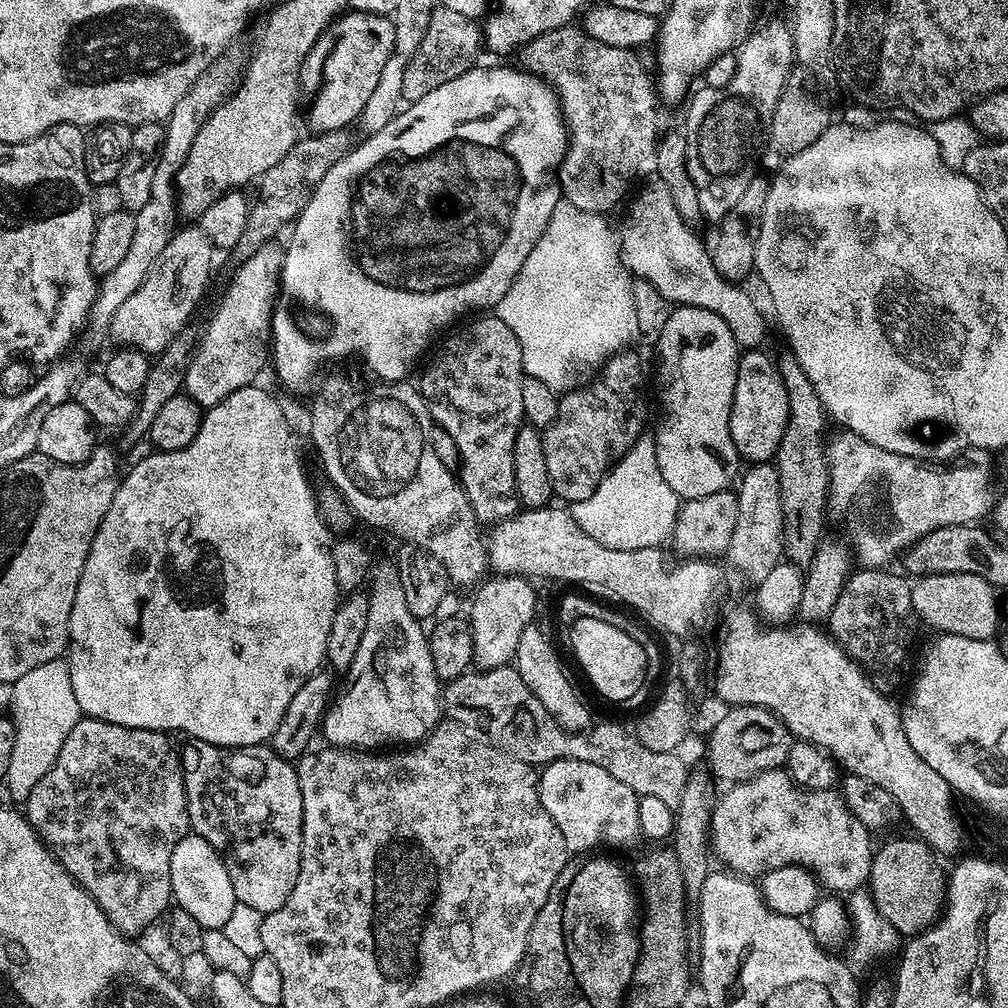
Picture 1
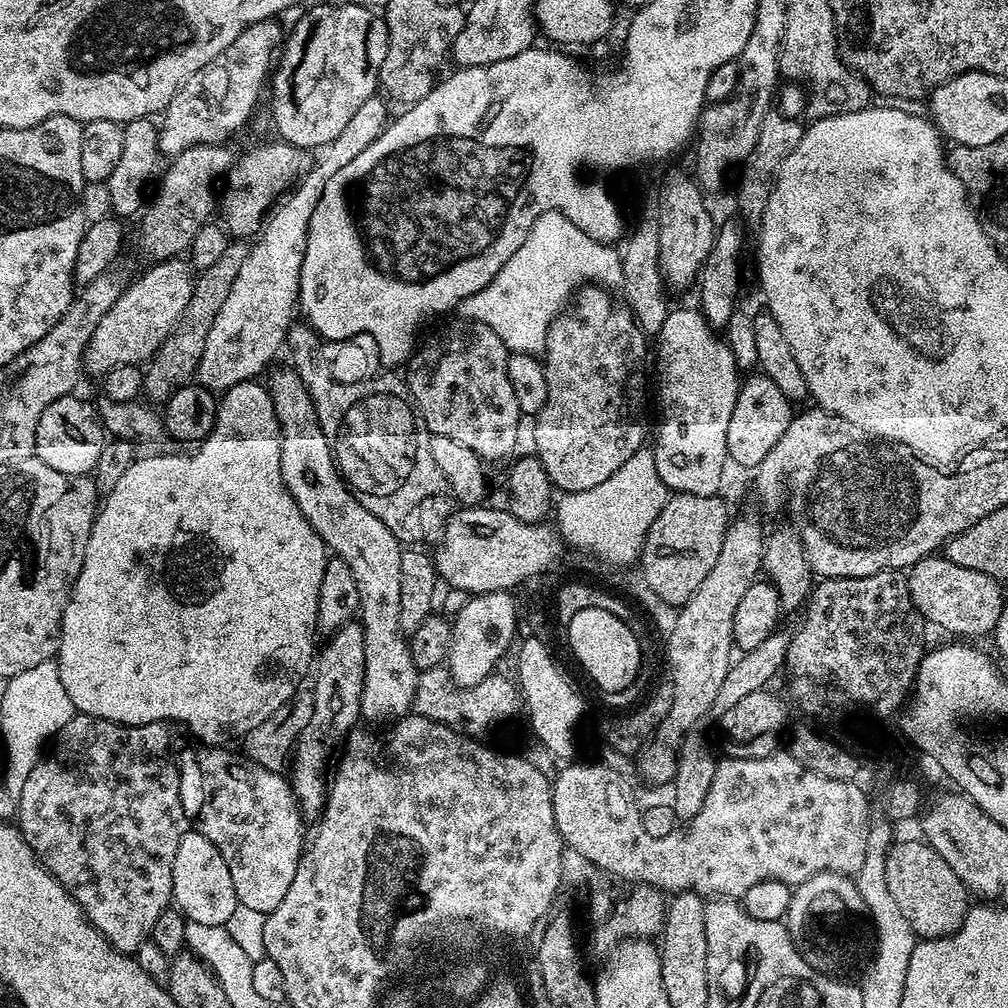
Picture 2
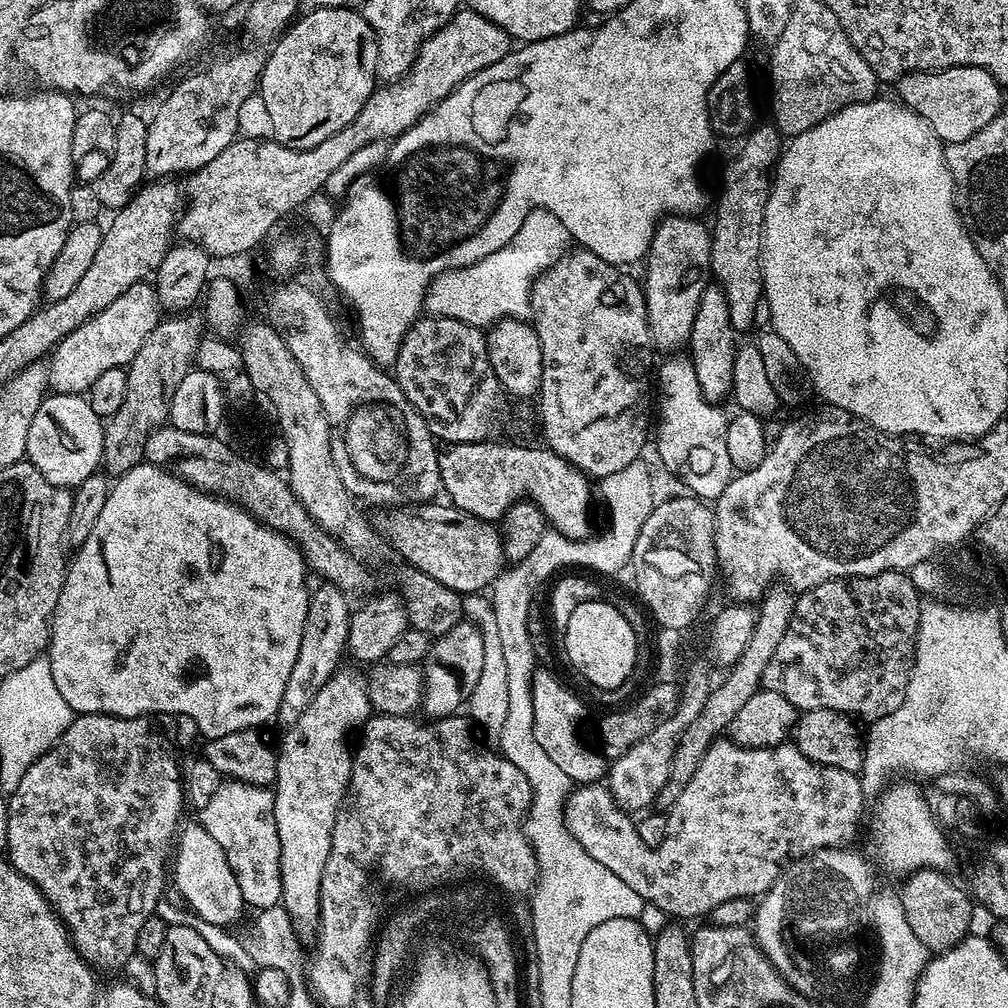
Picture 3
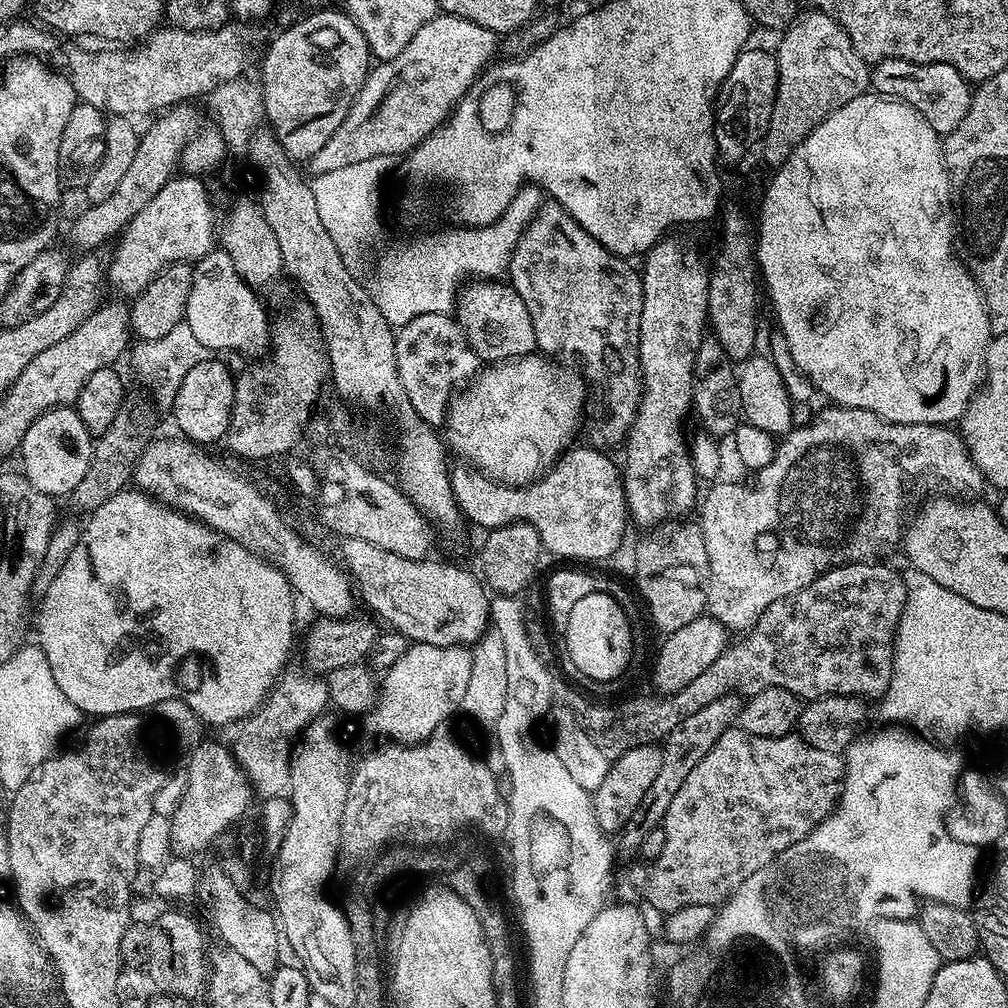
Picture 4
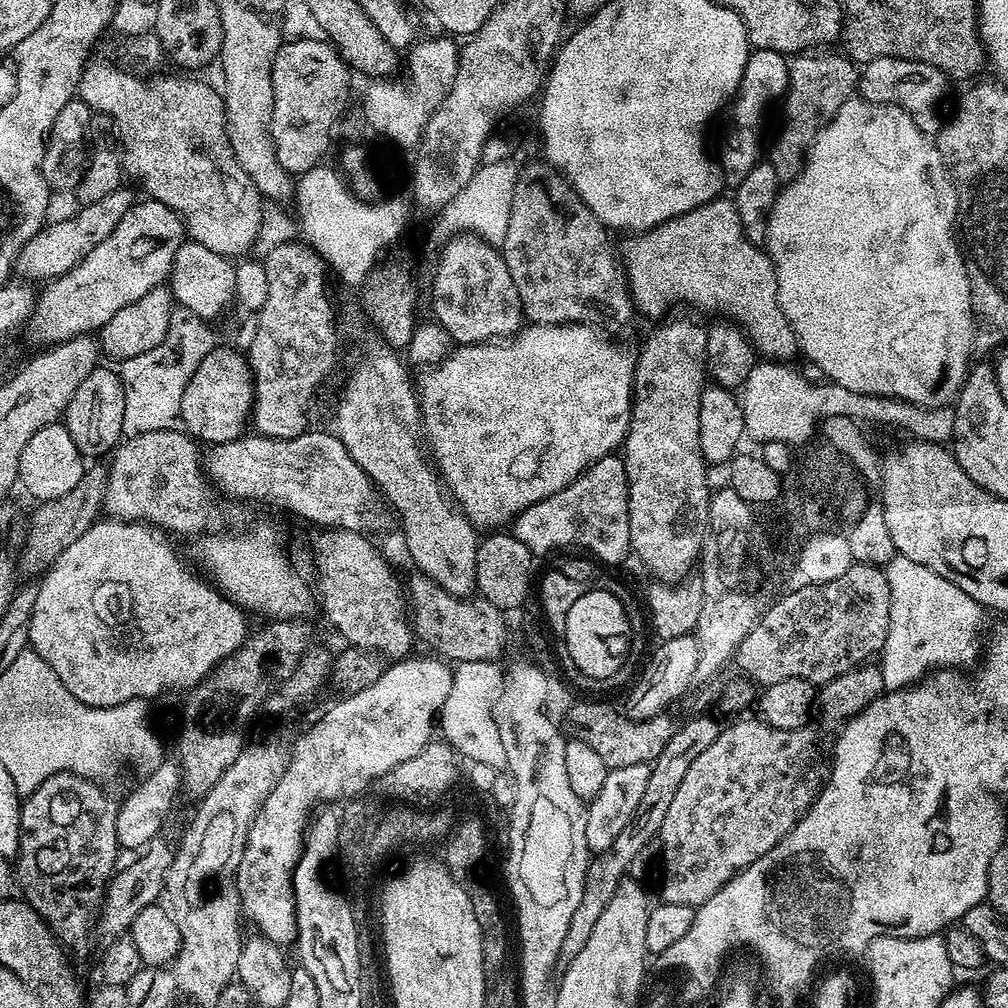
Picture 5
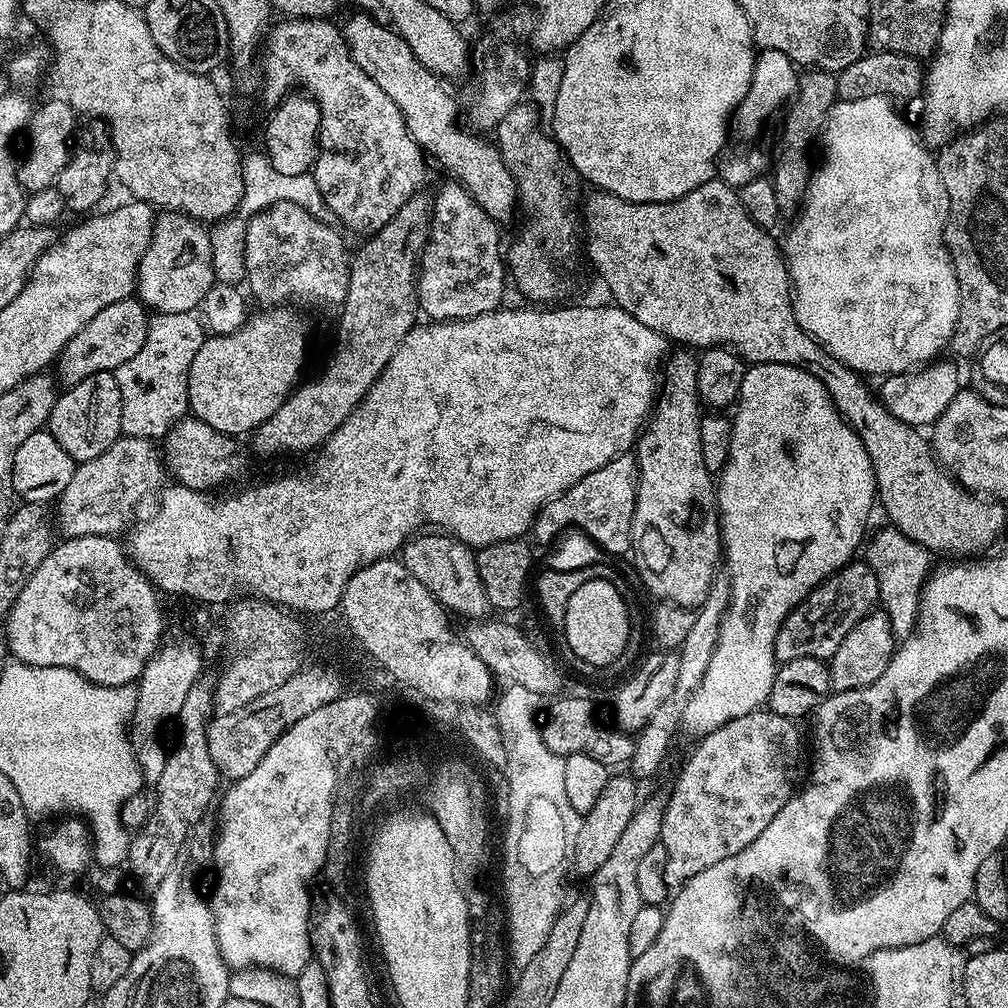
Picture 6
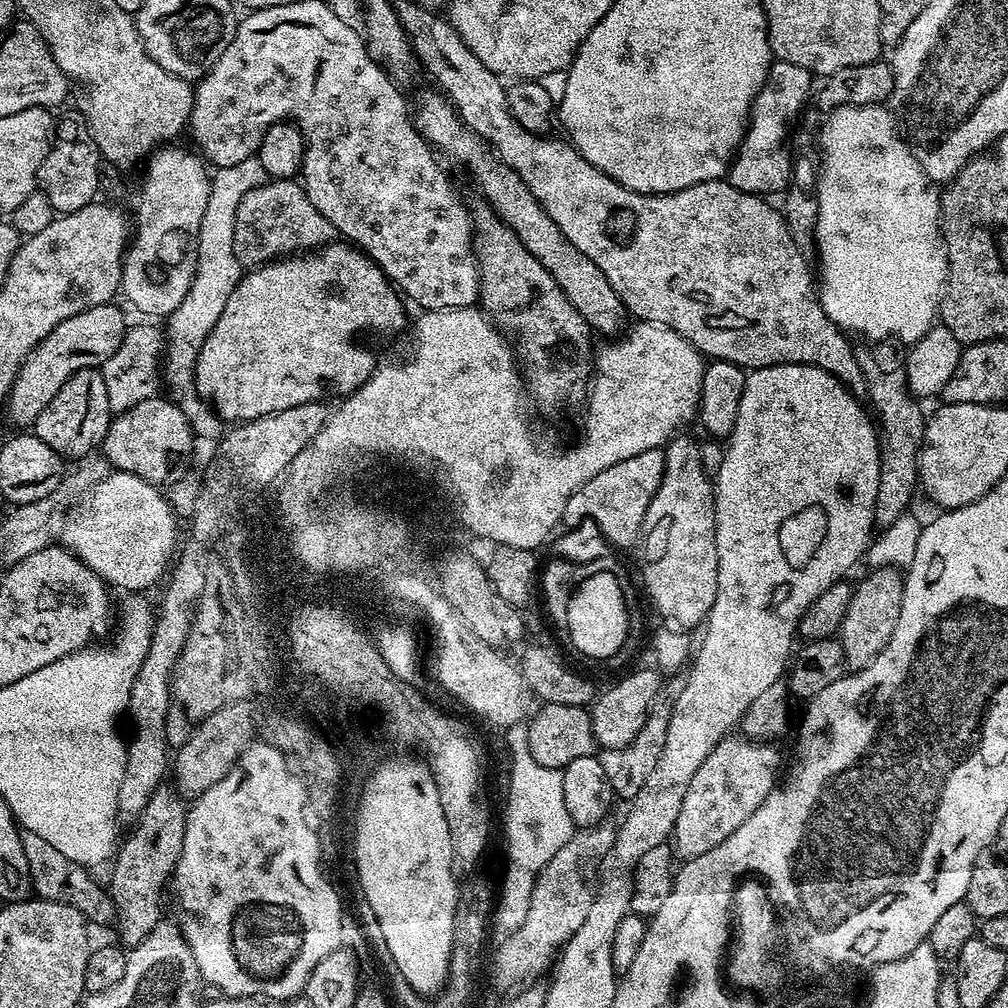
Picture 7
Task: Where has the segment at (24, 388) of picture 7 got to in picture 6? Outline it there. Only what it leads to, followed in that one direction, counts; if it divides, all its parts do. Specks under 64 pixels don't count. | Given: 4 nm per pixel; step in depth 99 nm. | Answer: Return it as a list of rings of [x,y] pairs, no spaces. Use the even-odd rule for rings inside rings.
[[[129,298],[122,302],[110,302],[106,310],[98,310],[94,318],[66,346],[61,350],[58,359],[55,361],[55,375],[59,383],[64,386],[71,386],[82,382],[90,374],[99,372],[114,373],[116,368],[122,366],[142,349],[146,342],[146,332],[149,322],[150,312],[140,303],[139,299]]]

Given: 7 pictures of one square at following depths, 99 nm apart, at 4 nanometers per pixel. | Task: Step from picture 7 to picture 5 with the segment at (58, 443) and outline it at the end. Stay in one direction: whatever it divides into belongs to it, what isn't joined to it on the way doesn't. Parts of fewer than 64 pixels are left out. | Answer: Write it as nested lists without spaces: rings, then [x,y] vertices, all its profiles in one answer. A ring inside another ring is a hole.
[[[97,366],[90,374],[86,374],[86,378],[82,378],[78,390],[74,390],[74,398],[70,398],[66,406],[62,423],[66,430],[70,430],[70,438],[74,438],[74,446],[78,446],[81,456],[104,458],[121,443],[125,411],[126,398],[123,397],[123,384],[119,375],[113,369],[111,372],[104,366]]]

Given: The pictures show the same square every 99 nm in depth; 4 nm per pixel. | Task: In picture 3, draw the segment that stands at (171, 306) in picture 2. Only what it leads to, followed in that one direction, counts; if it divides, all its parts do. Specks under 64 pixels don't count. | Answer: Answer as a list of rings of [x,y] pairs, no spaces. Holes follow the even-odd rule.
[[[148,282],[130,286],[122,298],[114,298],[106,310],[78,326],[78,330],[66,334],[66,338],[62,338],[62,342],[52,349],[46,364],[49,389],[53,393],[78,396],[87,393],[89,386],[106,374],[106,370],[127,369],[134,354],[142,350],[142,342],[150,338],[161,319],[162,309],[156,302],[155,287]]]

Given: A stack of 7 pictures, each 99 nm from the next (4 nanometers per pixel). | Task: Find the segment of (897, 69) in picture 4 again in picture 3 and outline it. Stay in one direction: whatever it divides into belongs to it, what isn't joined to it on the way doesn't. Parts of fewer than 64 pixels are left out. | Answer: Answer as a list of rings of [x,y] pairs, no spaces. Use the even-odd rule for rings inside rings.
[[[974,66],[944,68],[941,72],[907,72],[895,81],[894,88],[899,103],[921,116],[945,145],[966,142],[966,138],[983,132],[1005,103],[1000,93],[1002,85],[989,72]]]

